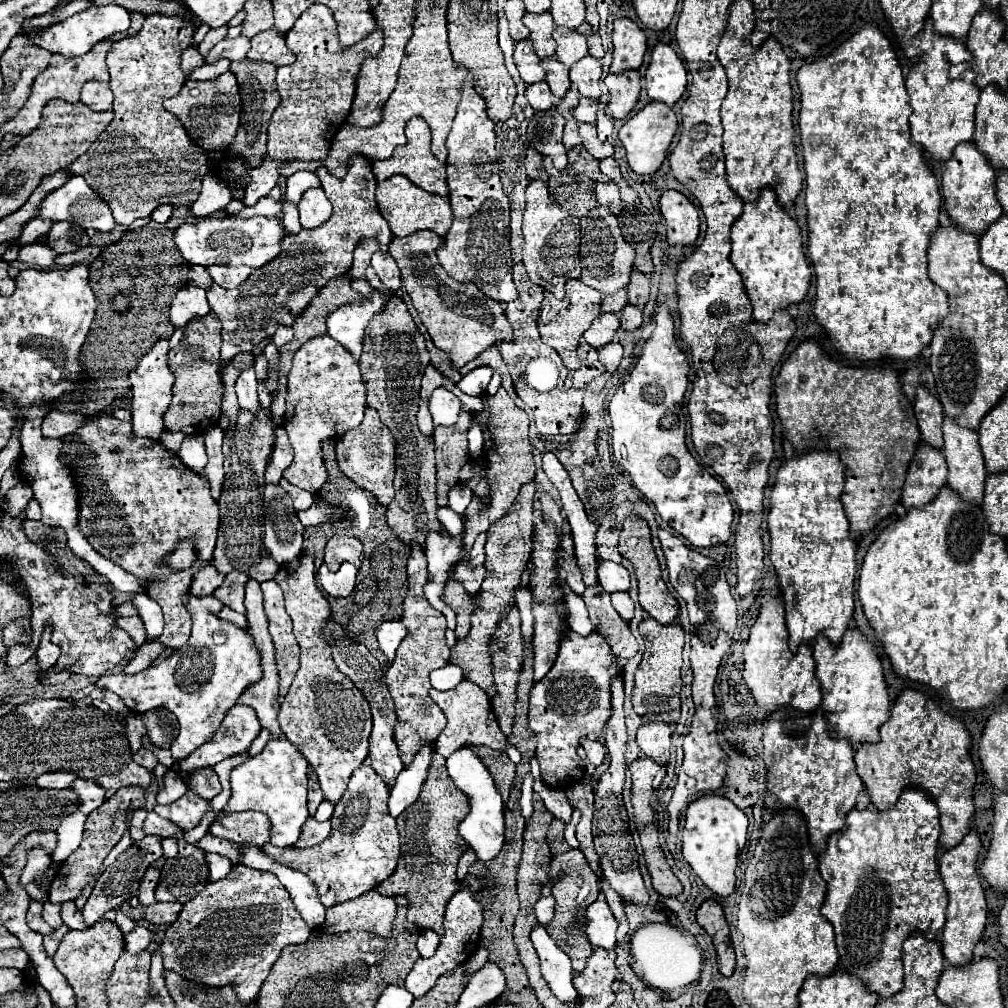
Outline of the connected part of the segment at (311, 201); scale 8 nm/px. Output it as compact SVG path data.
M309 188L303 194L297 208L299 208L303 228L315 228L315 226L323 224L331 214L331 202L327 200L327 196L321 188Z

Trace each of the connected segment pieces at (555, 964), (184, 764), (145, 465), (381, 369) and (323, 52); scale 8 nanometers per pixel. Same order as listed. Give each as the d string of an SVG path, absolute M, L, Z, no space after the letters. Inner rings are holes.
M538 923L530 938L539 956L541 974L552 993L562 1002L572 1002L578 998L578 993L571 984L571 960L565 956L565 952L559 950L559 946L553 942L546 929Z
M237 704L225 714L219 730L211 740L201 744L187 758L179 760L179 768L183 774L193 774L193 770L215 766L231 754L245 752L249 744L259 736L259 732L261 726L253 708Z
M85 416L85 424L79 426L73 434L61 438L61 456L59 460L69 466L77 492L79 492L79 530L87 538L87 542L107 560L119 564L125 572L145 578L145 592L149 598L157 600L163 608L165 616L165 630L159 638L161 644L179 650L187 644L189 638L189 614L183 604L183 596L189 592L193 576L211 562L215 540L217 540L217 526L219 526L219 506L211 498L209 484L205 478L195 474L191 468L183 466L177 454L165 452L159 440L151 438L137 438L131 430L131 422L121 422L115 416ZM187 540L193 540L197 558L191 568L173 570L165 560Z
M391 296L391 302L387 304L387 308L381 314L375 314L373 320L367 324L365 328L365 338L363 338L363 354L359 360L359 368L361 368L361 376L365 382L365 390L367 390L367 406L375 408L379 412L381 422L393 432L395 440L397 440L397 472L395 472L395 498L393 502L387 506L387 524L389 528L397 534L397 538L401 538L405 544L425 544L427 532L439 532L441 530L441 522L437 518L437 488L435 488L435 454L433 454L433 442L429 438L425 438L423 434L419 434L417 428L417 408L419 408L419 388L421 388L421 378L425 374L425 368L429 366L429 352L425 348L425 338L421 336L421 332L417 330L411 314L407 312L405 302L399 296Z
M313 4L309 6L295 26L287 34L287 48L297 56L291 66L277 68L277 90L281 94L281 104L275 108L273 118L267 129L267 156L259 168L247 170L243 161L232 154L225 154L220 163L213 162L213 174L217 168L225 166L233 170L237 176L249 174L251 182L245 188L247 206L257 204L259 198L267 196L267 192L279 180L279 168L285 162L293 160L325 160L333 142L335 132L347 120L355 96L355 78L361 62L367 56L375 56L383 46L383 34L379 28L365 36L361 42L341 48L337 38L337 28L333 22L333 14L327 6Z

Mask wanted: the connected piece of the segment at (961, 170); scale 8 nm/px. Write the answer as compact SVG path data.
M973 140L961 142L953 150L949 162L945 162L941 176L941 190L951 220L957 222L967 232L981 236L989 228L989 224L1003 214L1003 208L995 196L995 168Z

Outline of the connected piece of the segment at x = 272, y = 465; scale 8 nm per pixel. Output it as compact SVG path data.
M277 426L275 432L277 432L275 434L277 440L275 440L273 454L271 454L271 460L267 464L267 470L265 470L265 482L279 482L285 468L289 468L293 462L293 448L289 446L287 432L283 430L283 426Z

